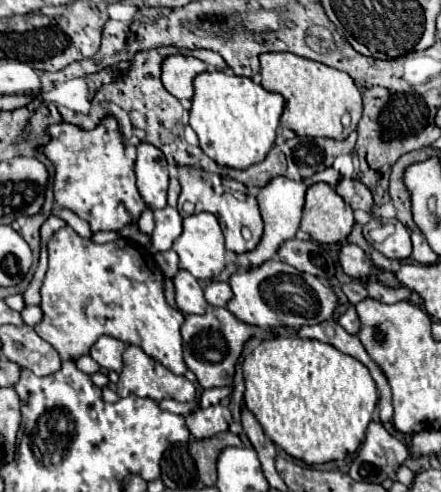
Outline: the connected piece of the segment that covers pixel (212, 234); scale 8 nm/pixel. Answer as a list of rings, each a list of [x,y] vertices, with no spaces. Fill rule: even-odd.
[[[193,213],[183,219],[183,233],[173,241],[173,251],[179,255],[179,267],[193,277],[205,281],[217,277],[225,267],[225,239],[219,221],[213,213]]]

